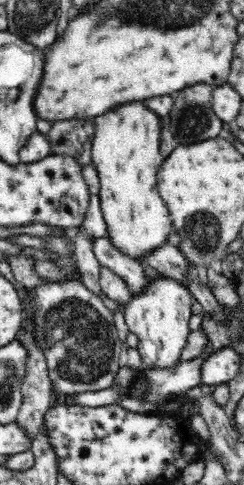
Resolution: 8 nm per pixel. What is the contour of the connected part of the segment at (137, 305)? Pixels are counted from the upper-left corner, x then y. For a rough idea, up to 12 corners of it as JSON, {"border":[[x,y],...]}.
{"border":[[164,276],[127,305],[146,369],[180,365],[187,287]]}

